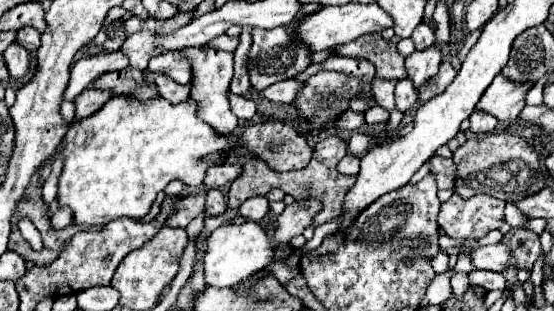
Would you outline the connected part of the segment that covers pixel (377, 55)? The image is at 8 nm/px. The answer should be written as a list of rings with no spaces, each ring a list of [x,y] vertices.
[[[380,32],[364,34],[354,42],[336,46],[334,56],[348,56],[348,58],[364,58],[376,66],[378,80],[400,80],[406,78],[404,72],[404,56],[398,54],[394,42],[384,40]]]

